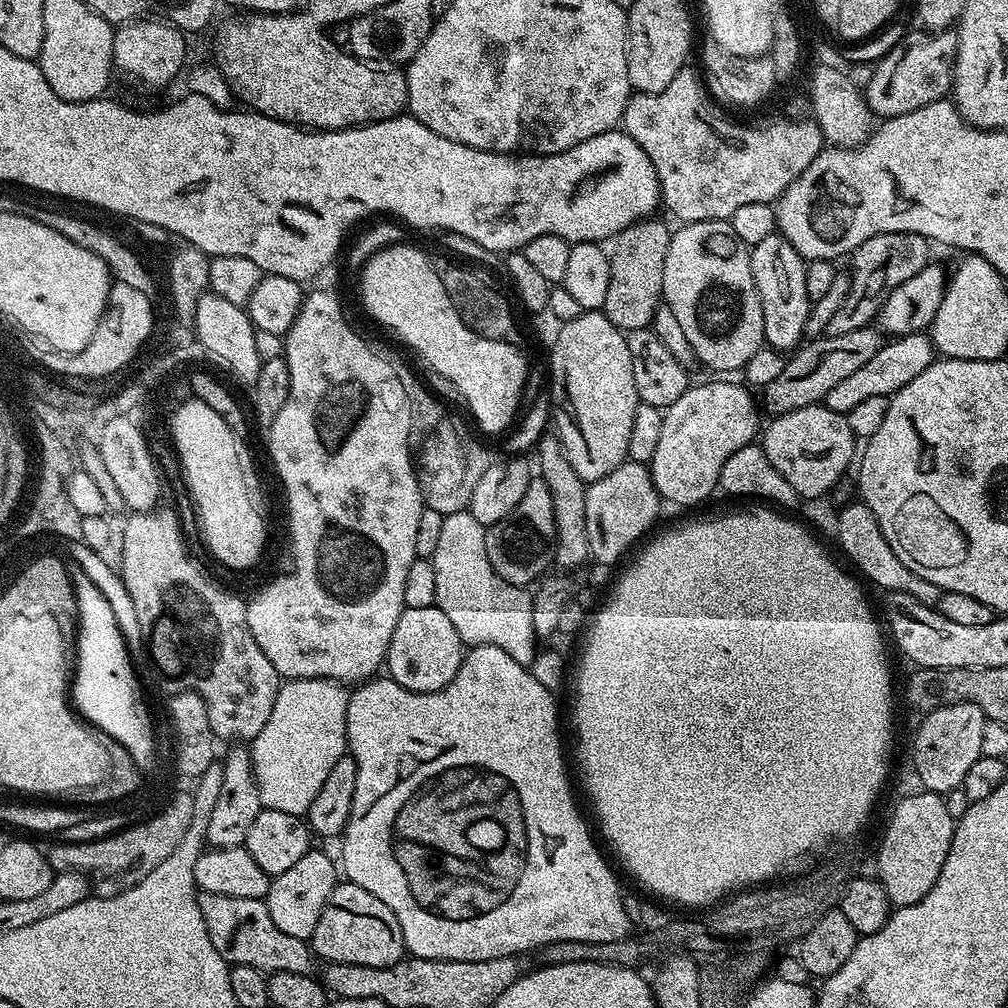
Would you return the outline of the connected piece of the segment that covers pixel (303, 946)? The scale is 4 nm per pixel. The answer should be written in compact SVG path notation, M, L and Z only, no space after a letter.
M200 892L198 899L206 930L210 934L210 942L214 942L214 950L222 954L228 965L254 966L254 970L265 974L289 972L303 976L313 975L314 953L309 941L293 938L283 930L278 930L274 918L270 918L270 910L264 900L230 898L230 894L209 892Z

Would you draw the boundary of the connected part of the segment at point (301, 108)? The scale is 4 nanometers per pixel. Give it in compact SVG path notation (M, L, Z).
M245 11L243 14L232 14L236 16L232 16L228 21L225 22L224 25L221 26L220 29L216 32L216 59L214 59L214 64L220 68L222 75L225 76L225 82L229 84L232 89L233 97L245 100L247 107L251 109L253 112L260 112L264 116L269 116L270 118L274 118L275 120L281 120L283 124L294 124L305 130L339 130L341 128L358 128L365 124L377 124L379 120L392 120L395 116L401 115L408 107L408 87L406 86L406 75L403 71L400 70L384 70L388 72L379 72L379 67L373 66L371 63L362 62L358 57L353 56L351 54L346 54L345 49L343 47L336 48L336 40L333 37L327 36L323 34L323 36L319 36L317 32L312 32L310 30L310 26L308 24L302 24L299 21L293 20L289 14L265 14L263 12L250 12Z

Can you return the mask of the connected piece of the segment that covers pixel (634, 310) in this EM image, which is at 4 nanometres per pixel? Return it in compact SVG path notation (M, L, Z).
M656 219L639 220L637 224L631 224L616 235L611 245L613 248L610 248L610 286L606 289L602 311L625 334L649 327L662 303L662 266L666 266L666 250L672 241L672 232Z

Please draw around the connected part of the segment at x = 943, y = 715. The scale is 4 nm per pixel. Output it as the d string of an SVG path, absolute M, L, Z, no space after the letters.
M953 702L950 706L942 706L938 710L927 713L924 720L916 728L916 737L912 740L912 764L916 767L916 776L920 779L919 787L930 792L948 793L961 787L963 778L969 773L970 766L981 758L982 730L986 717L978 706Z

